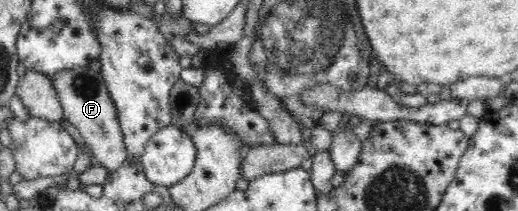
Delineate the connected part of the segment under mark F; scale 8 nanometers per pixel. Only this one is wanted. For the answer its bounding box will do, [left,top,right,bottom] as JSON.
[50,67,129,173]

